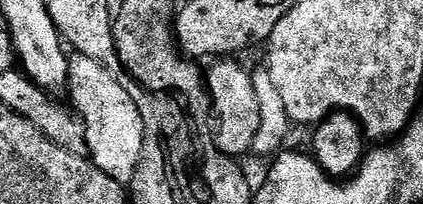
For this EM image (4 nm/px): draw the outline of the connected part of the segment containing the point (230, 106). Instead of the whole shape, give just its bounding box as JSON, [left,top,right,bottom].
[204,60,260,156]

